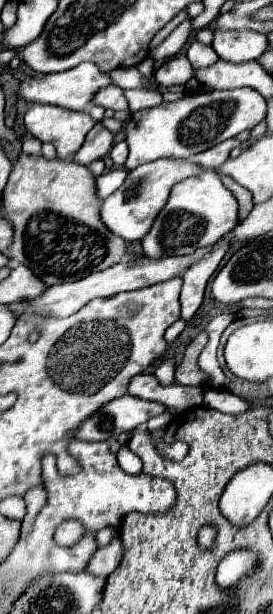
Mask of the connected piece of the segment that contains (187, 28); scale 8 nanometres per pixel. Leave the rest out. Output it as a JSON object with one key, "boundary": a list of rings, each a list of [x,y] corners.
{"boundary":[[[186,19],[186,21],[180,23],[180,27],[174,29],[174,31],[170,33],[170,37],[152,53],[152,57],[154,57],[154,59],[174,57],[174,55],[186,45],[190,33],[192,33],[192,19]]]}

